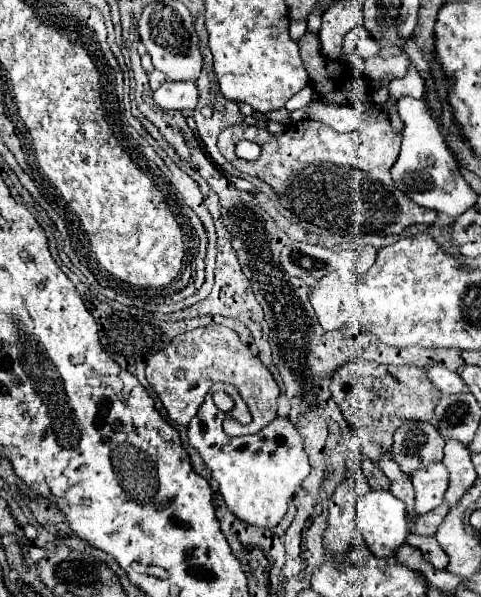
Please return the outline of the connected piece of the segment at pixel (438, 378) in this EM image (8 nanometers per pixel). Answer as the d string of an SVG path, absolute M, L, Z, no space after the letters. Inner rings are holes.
M440 364L430 366L426 372L428 372L430 382L438 390L442 390L444 394L460 394L464 390L464 380L456 372L452 372L452 370L448 370L448 368L440 366Z

